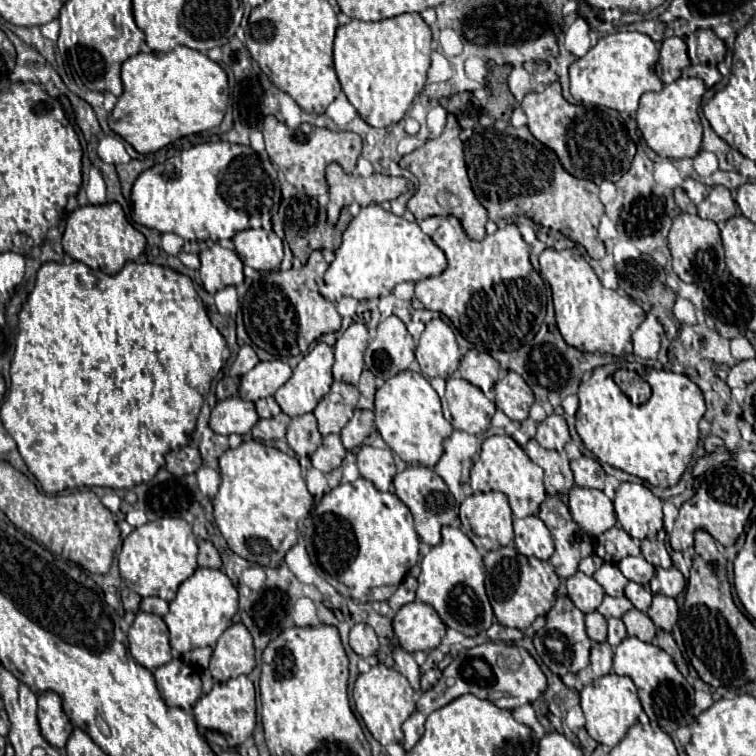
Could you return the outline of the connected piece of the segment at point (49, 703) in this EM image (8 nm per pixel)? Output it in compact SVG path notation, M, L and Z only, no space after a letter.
M45 692L39 696L37 718L39 718L43 738L51 746L63 750L73 732L73 726L65 716L65 712L61 710L61 698L55 692Z

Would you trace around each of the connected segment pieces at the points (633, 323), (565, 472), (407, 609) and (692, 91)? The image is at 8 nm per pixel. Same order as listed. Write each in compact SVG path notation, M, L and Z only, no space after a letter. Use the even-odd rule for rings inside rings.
M551 230L549 239L547 250L539 256L539 264L541 276L551 284L557 328L563 340L581 352L603 352L613 356L631 354L631 334L645 320L645 310L631 298L603 288L600 277L595 276L593 268L567 237Z
M529 440L525 446L527 456L545 470L545 490L549 496L557 496L557 494L567 494L573 486L573 474L569 468L569 460L559 456L559 452L555 450L547 450L541 448L535 440ZM555 476L561 478L561 482L553 482Z
M419 600L405 604L393 618L393 630L399 640L399 644L407 652L421 652L421 650L433 650L439 648L447 626L431 608L429 604L423 604Z
M679 78L673 84L665 84L661 92L641 96L637 126L647 146L661 158L693 158L701 150L703 128L699 122L699 106L703 92L705 86L701 78Z

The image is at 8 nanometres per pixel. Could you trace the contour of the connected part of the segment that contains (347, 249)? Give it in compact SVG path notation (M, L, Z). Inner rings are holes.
M373 204L361 208L343 232L343 244L335 250L335 260L325 272L321 296L329 302L337 302L337 312L345 320L351 320L355 316L357 300L387 296L399 282L419 282L429 276L439 276L445 266L447 260L443 250L421 232L417 222L407 222L405 218L383 210L379 204Z

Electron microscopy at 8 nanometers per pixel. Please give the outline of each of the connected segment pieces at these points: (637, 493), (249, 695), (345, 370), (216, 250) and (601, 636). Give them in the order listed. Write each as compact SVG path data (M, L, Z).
M623 482L613 504L621 528L637 540L657 536L663 528L663 502L645 484Z
M247 676L231 678L227 682L215 684L213 690L199 698L199 702L193 706L193 714L199 726L199 732L215 744L221 744L225 748L243 744L255 728L255 688L253 682Z
M351 324L333 346L335 350L335 364L333 364L333 378L337 382L347 382L357 386L359 376L363 372L363 354L369 344L369 332L363 324Z
M211 242L207 248L199 252L201 258L201 284L209 294L225 286L239 286L243 284L243 262L241 258L217 242Z
M599 612L585 614L585 628L587 628L587 636L591 640L605 642L605 638L607 638L607 620Z

